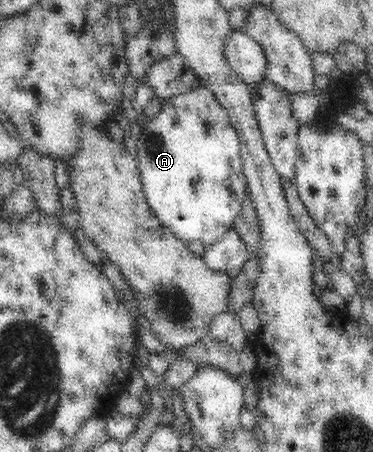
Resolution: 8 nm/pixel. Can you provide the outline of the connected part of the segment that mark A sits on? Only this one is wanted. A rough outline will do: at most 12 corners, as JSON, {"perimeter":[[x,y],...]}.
{"perimeter":[[201,87],[135,140],[153,214],[205,247],[247,178],[227,110]]}

